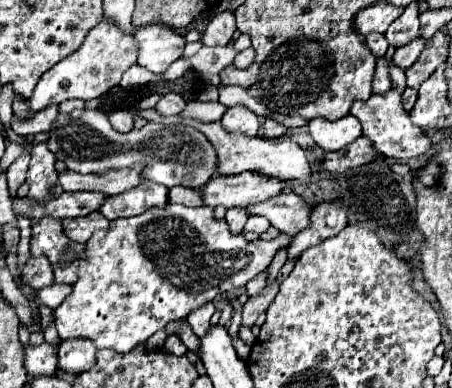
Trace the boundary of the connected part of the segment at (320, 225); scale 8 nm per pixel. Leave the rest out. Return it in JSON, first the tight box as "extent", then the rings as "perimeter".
{"extent":[287,202,347,260],"perimeter":[[[323,202],[323,204],[315,206],[309,228],[305,228],[297,236],[293,236],[291,244],[287,246],[287,260],[299,258],[299,254],[303,250],[323,242],[325,238],[331,238],[331,236],[339,234],[345,226],[347,226],[347,210],[345,210],[345,206],[339,206],[335,202],[333,204]]]}

